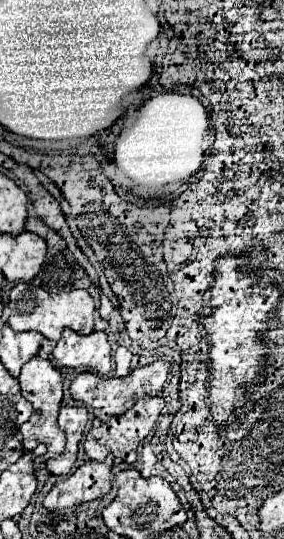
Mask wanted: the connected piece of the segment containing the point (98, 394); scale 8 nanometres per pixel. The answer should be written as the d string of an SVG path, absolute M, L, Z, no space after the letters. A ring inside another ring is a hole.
M155 360L143 368L137 368L125 378L105 378L105 376L97 376L91 372L83 372L71 384L71 398L77 402L83 402L85 406L91 406L93 416L101 422L107 422L113 416L125 414L139 398L157 396L167 380L167 372L169 372L169 364L163 360Z

